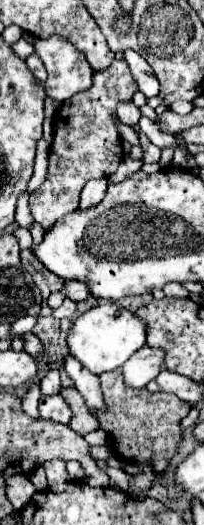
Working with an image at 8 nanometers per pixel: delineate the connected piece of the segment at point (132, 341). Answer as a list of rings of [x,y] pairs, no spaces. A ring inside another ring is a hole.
[[[100,304],[76,318],[66,342],[68,354],[72,358],[76,358],[92,374],[102,374],[120,368],[136,350],[140,350],[146,344],[146,326],[144,322],[136,320],[130,310],[122,306]]]

